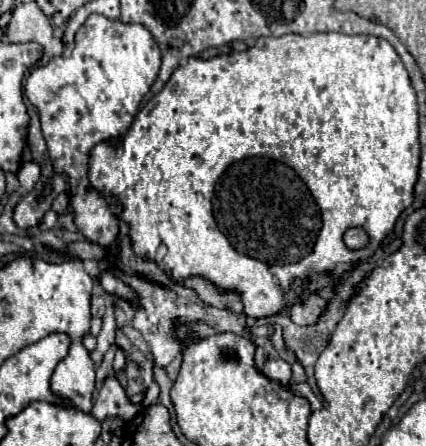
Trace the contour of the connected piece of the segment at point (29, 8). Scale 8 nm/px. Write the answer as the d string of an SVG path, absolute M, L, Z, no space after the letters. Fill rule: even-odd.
M34 1L16 5L16 9L12 11L12 19L6 27L6 37L10 39L10 43L40 43L44 47L42 63L48 63L50 57L62 53L62 41L54 39L50 19L40 11Z

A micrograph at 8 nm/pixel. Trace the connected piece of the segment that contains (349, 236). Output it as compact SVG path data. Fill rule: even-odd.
M352 227L344 233L344 243L350 247L350 249L360 249L368 243L368 237L364 233L362 227Z

